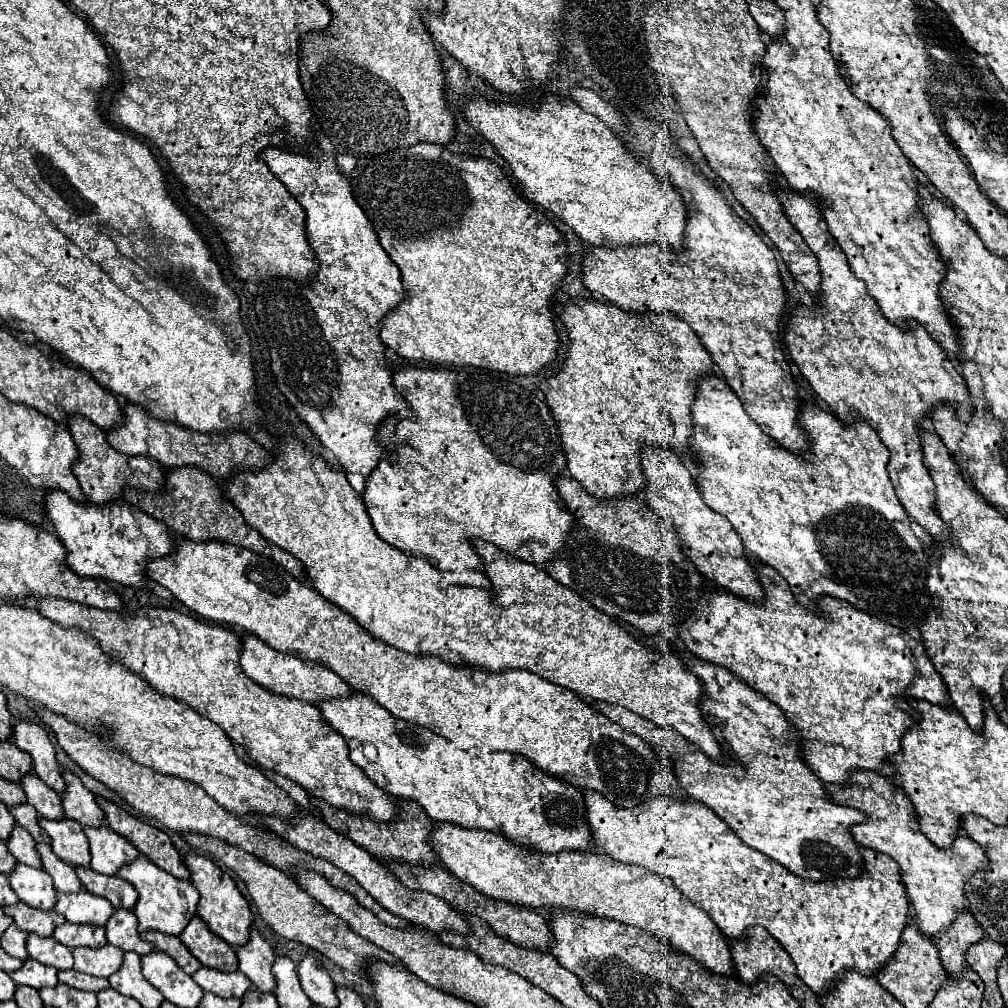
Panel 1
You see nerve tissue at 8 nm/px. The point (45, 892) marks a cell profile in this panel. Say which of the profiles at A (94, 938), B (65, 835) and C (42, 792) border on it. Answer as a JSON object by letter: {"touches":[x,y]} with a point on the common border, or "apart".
{"A":"apart","B":"apart","C":"apart"}

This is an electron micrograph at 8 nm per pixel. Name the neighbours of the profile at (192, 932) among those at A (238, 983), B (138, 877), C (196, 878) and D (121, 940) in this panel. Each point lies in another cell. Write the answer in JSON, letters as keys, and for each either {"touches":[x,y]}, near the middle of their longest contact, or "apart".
{"A":{"touches":[218,969]},"B":{"touches":[186,925]},"C":{"touches":[214,932]},"D":"apart"}

